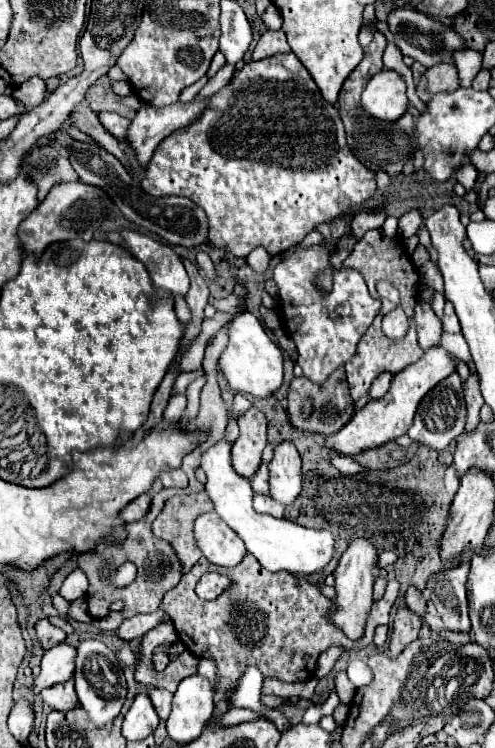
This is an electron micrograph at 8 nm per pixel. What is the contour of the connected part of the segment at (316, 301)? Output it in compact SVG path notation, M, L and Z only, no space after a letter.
M314 245L308 249L290 249L286 253L286 261L276 265L274 269L274 281L280 289L280 317L288 335L298 347L298 365L310 381L320 385L334 369L356 355L360 337L366 333L380 311L380 301L370 297L368 287L358 271L346 271L344 267L340 271L334 271L334 289L330 295L322 295L310 283L310 279L302 279L316 277L318 271L324 271L328 267L328 251Z

